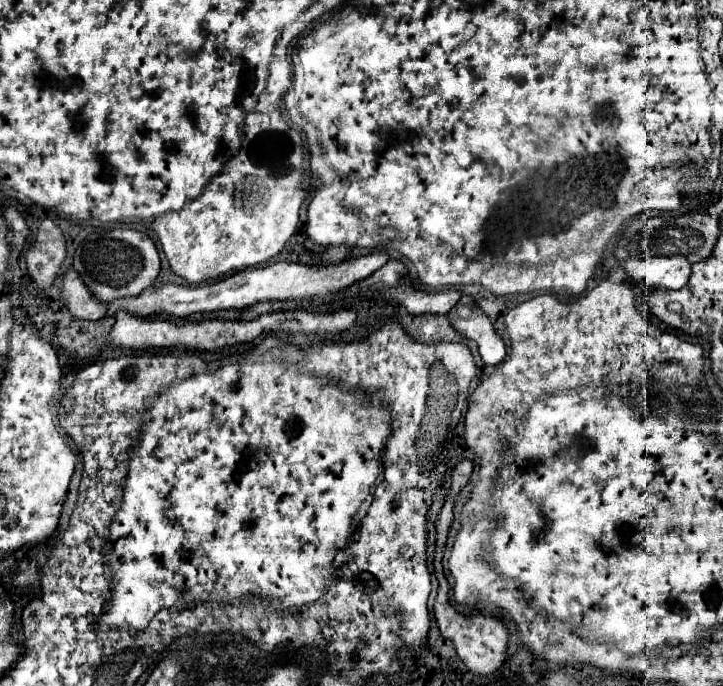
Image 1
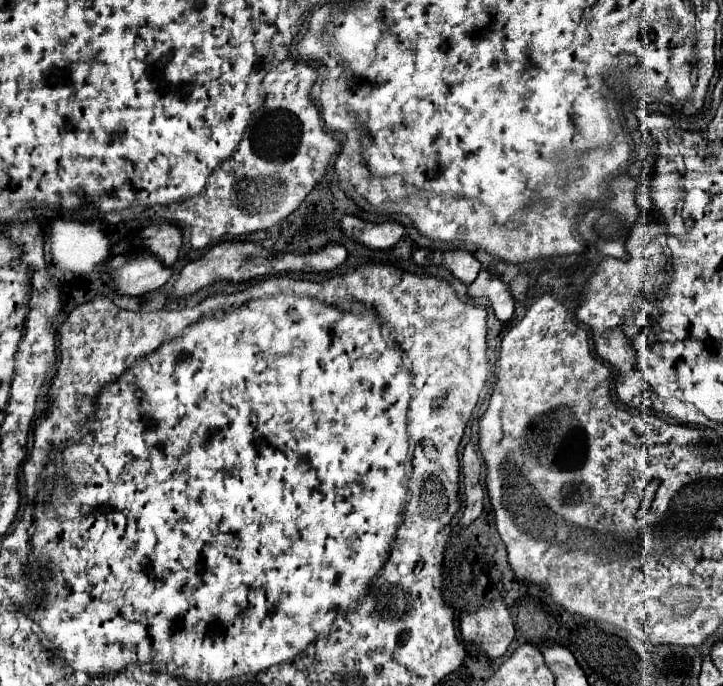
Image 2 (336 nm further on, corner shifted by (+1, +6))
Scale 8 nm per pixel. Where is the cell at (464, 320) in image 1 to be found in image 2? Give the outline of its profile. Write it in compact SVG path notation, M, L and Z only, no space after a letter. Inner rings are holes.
M482 269L476 277L476 281L468 285L468 295L474 299L486 297L490 307L494 309L496 317L504 323L510 321L510 317L514 313L514 299L512 299L510 289L498 275L492 275L490 271Z

